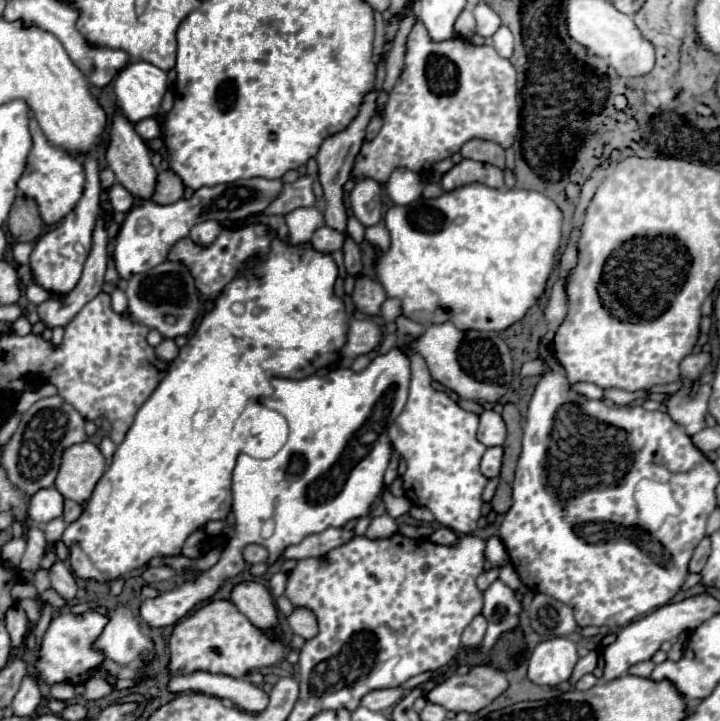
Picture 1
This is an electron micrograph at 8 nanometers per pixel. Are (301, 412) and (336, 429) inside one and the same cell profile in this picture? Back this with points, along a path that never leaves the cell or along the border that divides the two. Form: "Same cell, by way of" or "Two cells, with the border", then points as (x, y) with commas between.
Same cell, by way of (317, 417), (343, 417)

